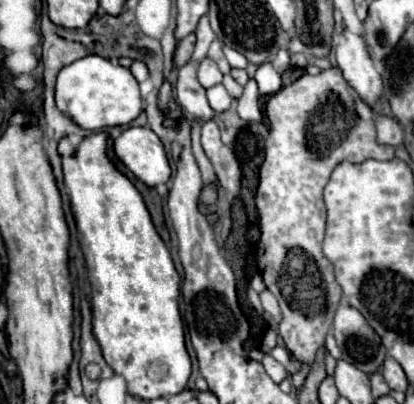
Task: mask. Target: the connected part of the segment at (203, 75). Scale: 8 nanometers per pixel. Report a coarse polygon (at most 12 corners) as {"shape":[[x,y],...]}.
{"shape":[[204,58],[198,66],[198,80],[204,88],[222,82],[214,60]]}

